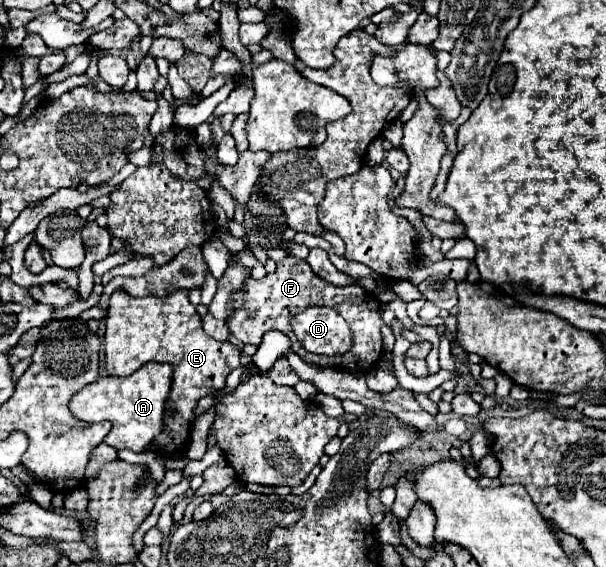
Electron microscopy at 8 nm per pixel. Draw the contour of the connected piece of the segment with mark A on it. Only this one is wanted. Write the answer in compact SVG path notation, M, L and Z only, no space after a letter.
M146 363L136 373L128 377L112 377L104 375L92 385L86 385L70 399L70 407L74 417L108 417L112 423L112 429L106 437L106 443L118 451L132 449L136 453L146 451L154 439L164 429L164 407L166 399L170 395L170 383L172 383L174 367L170 363Z

